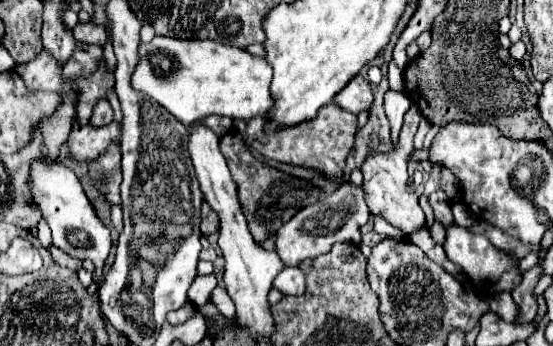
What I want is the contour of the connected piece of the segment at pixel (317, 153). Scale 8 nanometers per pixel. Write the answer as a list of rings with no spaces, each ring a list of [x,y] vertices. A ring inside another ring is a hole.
[[[330,102],[330,104],[322,106],[318,112],[318,118],[314,118],[310,122],[302,122],[298,126],[284,128],[274,134],[266,134],[264,124],[266,124],[266,116],[234,120],[234,130],[238,130],[244,142],[248,146],[256,148],[264,158],[272,158],[272,160],[278,160],[284,164],[294,164],[294,166],[316,170],[332,182],[338,182],[344,176],[346,158],[354,146],[354,138],[358,132],[356,114],[350,114]]]

